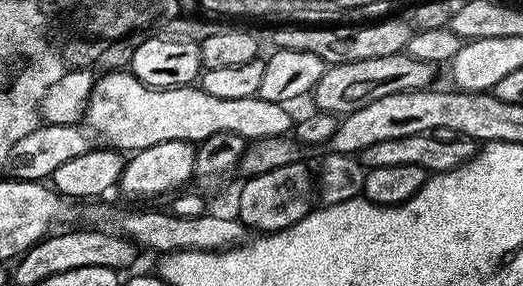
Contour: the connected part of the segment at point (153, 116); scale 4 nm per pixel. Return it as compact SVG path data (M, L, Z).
M121 69L101 74L93 82L82 119L97 136L100 134L102 138L108 139L104 141L109 148L121 153L133 153L164 141L199 145L218 133L241 135L245 141L278 139L293 130L294 118L288 110L283 103L266 101L255 95L210 97L210 93L198 85L147 87L127 70Z

